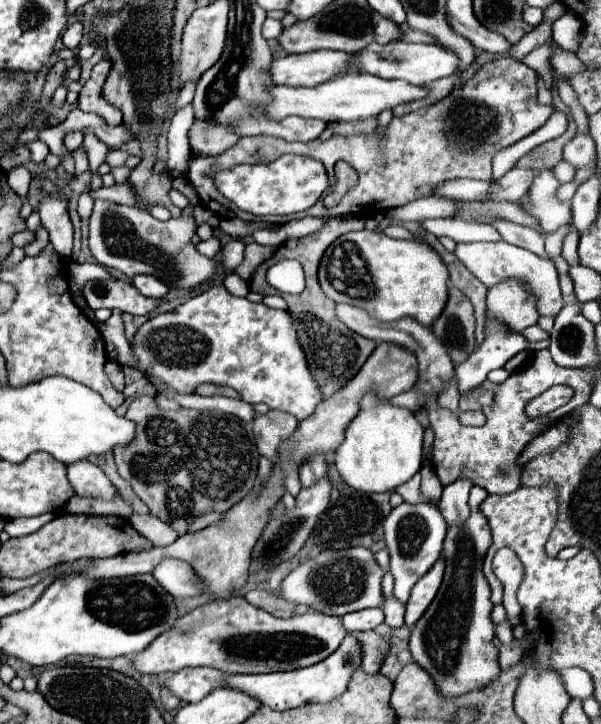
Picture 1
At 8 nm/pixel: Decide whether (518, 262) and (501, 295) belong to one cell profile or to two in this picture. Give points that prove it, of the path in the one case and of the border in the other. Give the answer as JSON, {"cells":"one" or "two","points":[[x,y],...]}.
{"cells":"two","points":[[489,289],[492,286],[501,285],[505,281],[517,281],[517,283],[527,289],[527,293],[530,293],[532,297]]}

